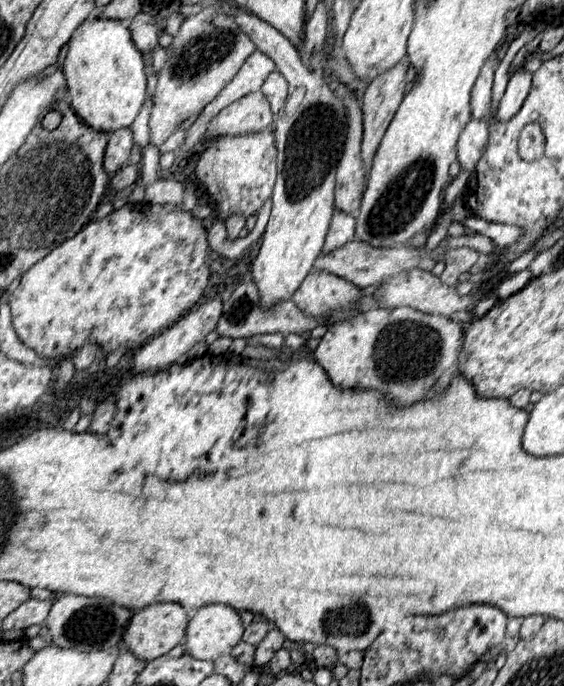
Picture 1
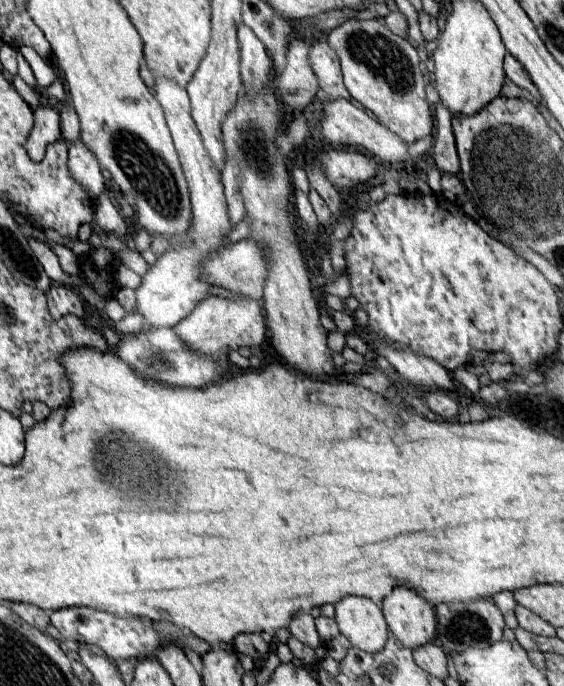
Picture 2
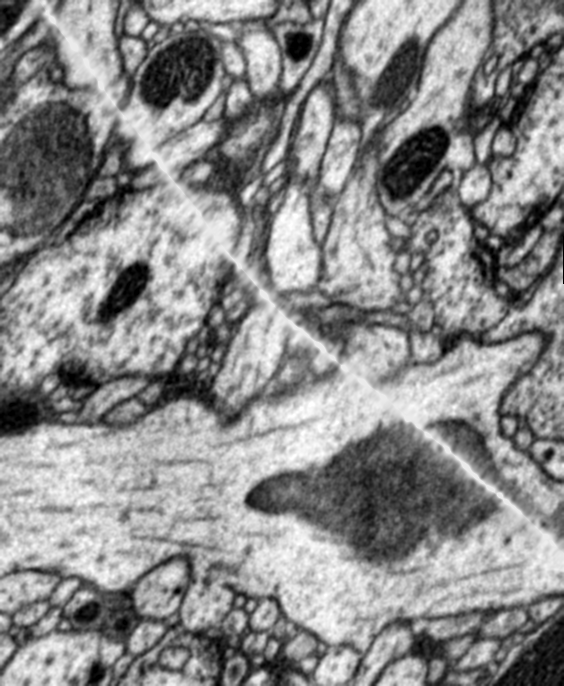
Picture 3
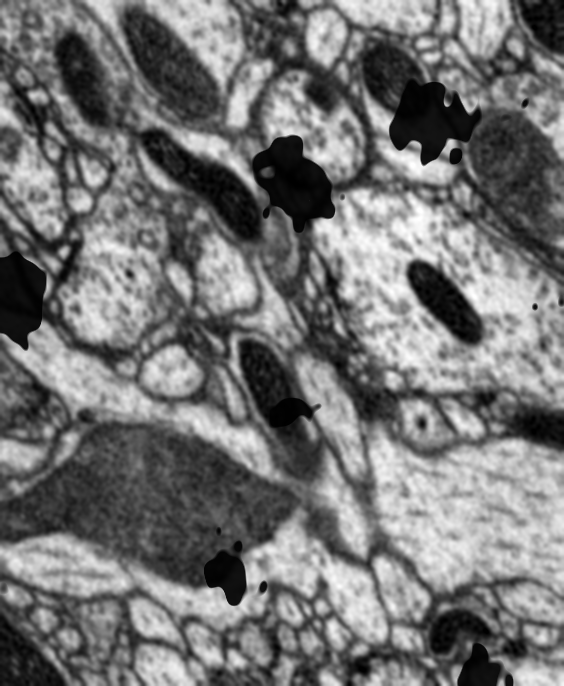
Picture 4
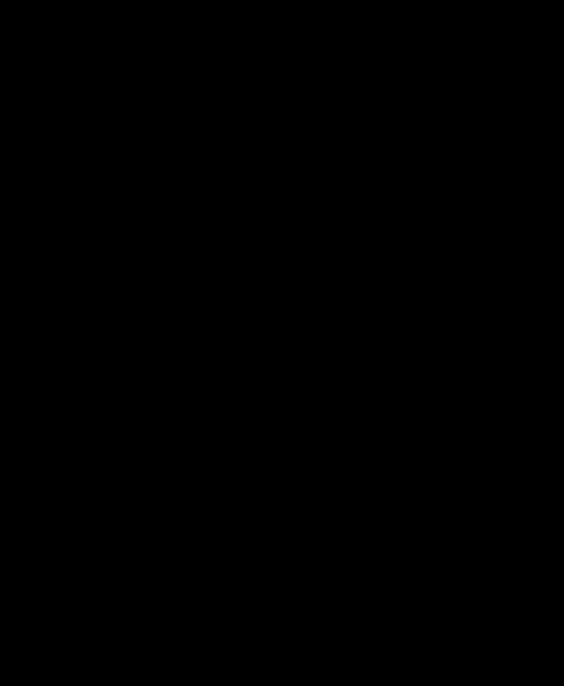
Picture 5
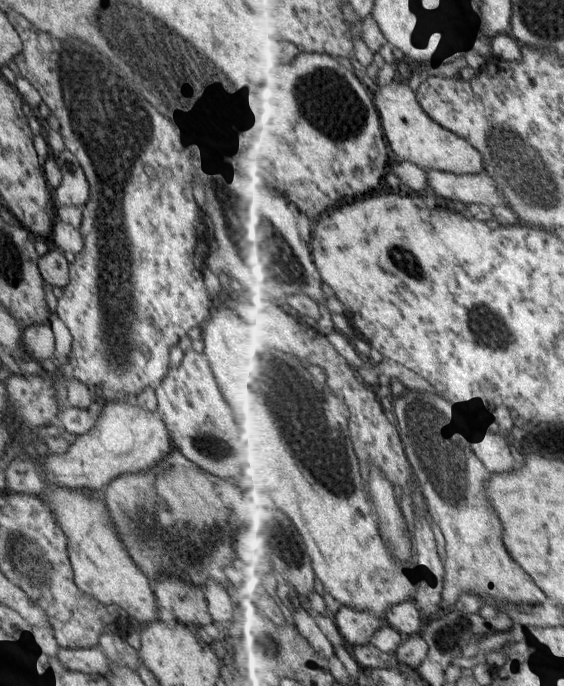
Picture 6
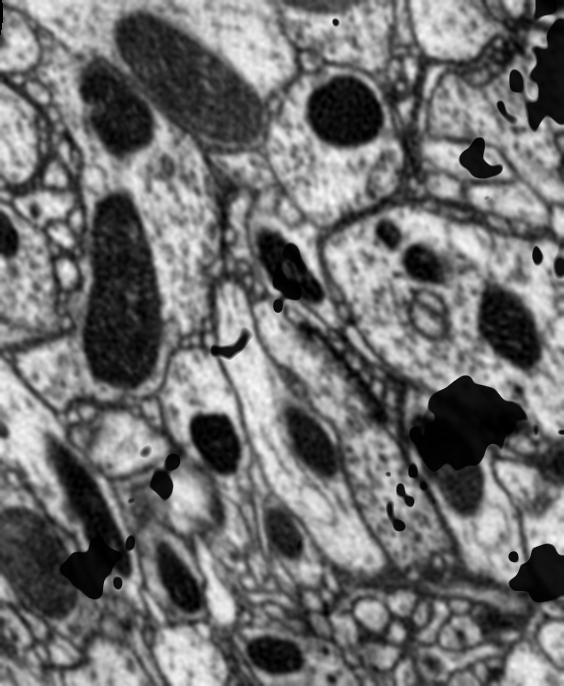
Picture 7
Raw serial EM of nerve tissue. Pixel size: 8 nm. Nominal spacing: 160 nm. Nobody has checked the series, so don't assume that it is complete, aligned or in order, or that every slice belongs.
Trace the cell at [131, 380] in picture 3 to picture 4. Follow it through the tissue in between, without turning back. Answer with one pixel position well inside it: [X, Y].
[471, 428]

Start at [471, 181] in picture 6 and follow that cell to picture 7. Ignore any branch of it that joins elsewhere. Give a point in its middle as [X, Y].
[511, 201]

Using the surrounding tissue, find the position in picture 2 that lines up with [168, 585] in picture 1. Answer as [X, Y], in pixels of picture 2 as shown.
[401, 582]

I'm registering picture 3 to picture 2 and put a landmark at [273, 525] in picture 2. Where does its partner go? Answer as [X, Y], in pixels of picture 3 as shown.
[288, 522]

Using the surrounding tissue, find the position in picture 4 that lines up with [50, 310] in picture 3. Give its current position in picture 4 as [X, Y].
[512, 311]

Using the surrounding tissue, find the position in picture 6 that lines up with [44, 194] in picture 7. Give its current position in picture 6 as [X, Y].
[44, 203]

